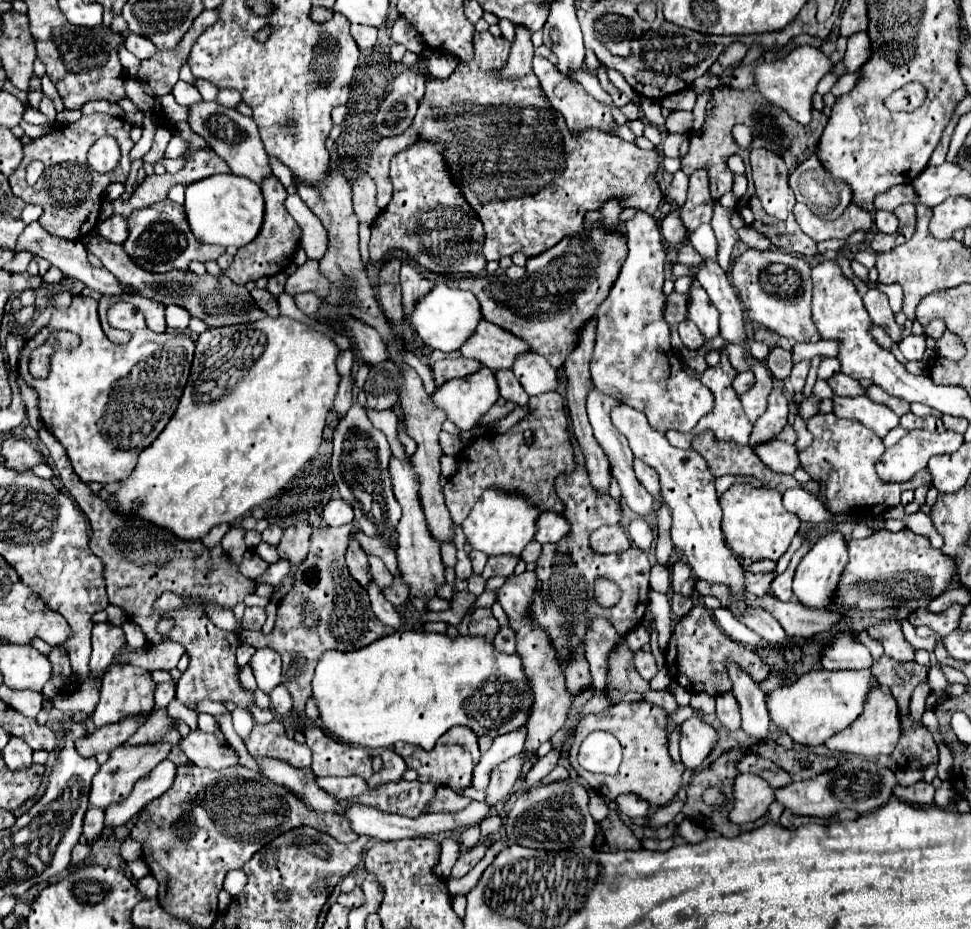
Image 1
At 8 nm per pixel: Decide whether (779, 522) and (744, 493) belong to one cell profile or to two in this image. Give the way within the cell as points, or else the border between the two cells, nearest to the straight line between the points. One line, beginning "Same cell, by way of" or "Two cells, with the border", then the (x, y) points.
Same cell, by way of (761, 522)

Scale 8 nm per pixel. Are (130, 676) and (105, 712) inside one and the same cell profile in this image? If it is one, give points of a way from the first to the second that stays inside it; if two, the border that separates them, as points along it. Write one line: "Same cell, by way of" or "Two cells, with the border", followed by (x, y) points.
Same cell, by way of (120, 692)

